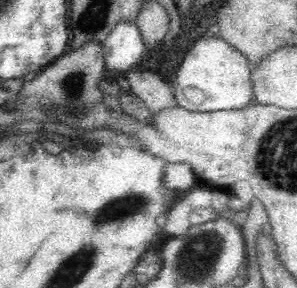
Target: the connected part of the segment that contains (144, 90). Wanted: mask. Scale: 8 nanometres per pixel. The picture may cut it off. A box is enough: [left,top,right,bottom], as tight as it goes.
[122,65,174,110]

